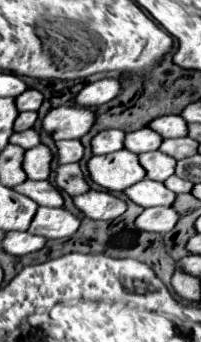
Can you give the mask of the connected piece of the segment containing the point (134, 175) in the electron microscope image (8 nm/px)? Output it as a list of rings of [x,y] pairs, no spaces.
[[[128,150],[92,156],[86,166],[90,178],[110,192],[122,192],[146,176],[144,168],[140,168],[138,156]]]

